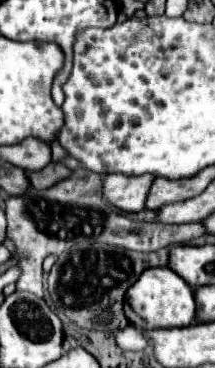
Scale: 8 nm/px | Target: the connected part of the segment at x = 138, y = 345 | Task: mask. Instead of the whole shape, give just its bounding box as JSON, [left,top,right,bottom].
[115,326,147,350]

